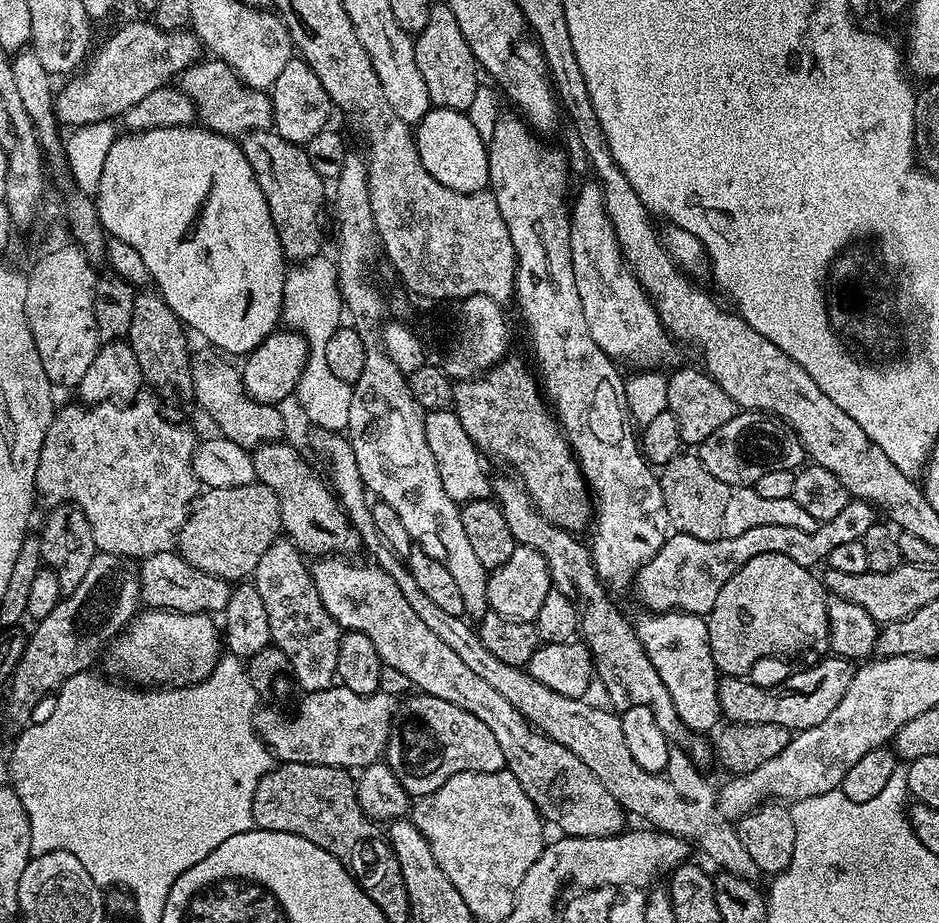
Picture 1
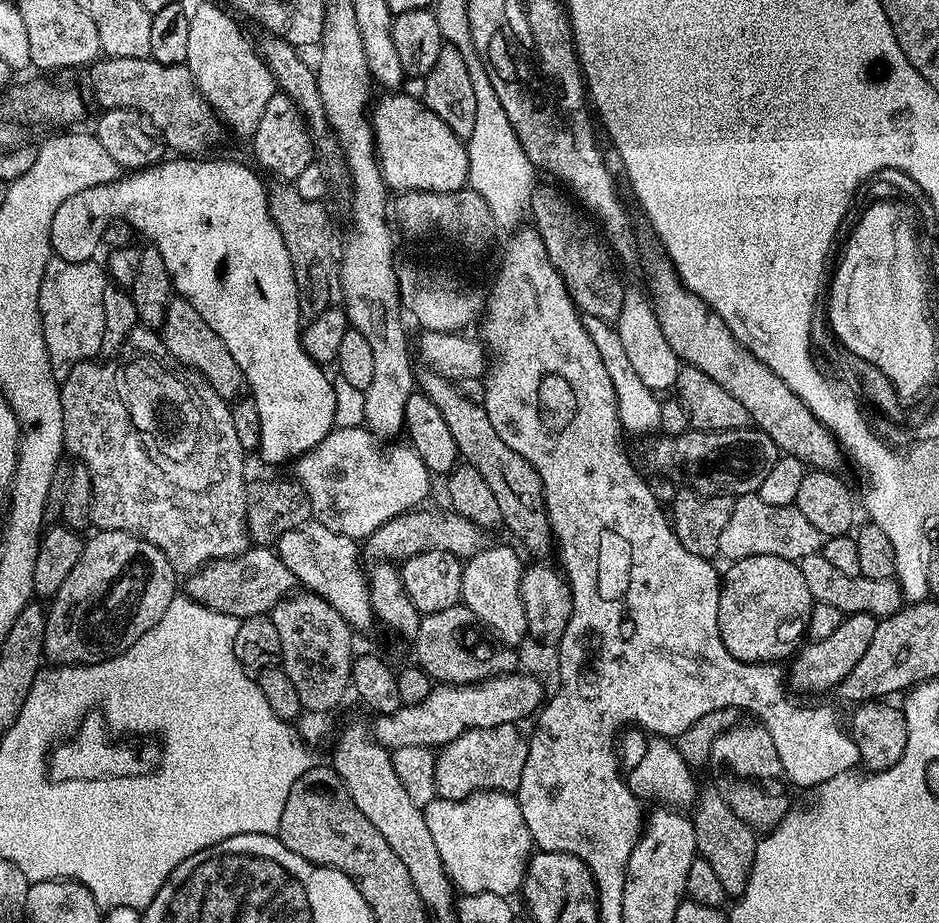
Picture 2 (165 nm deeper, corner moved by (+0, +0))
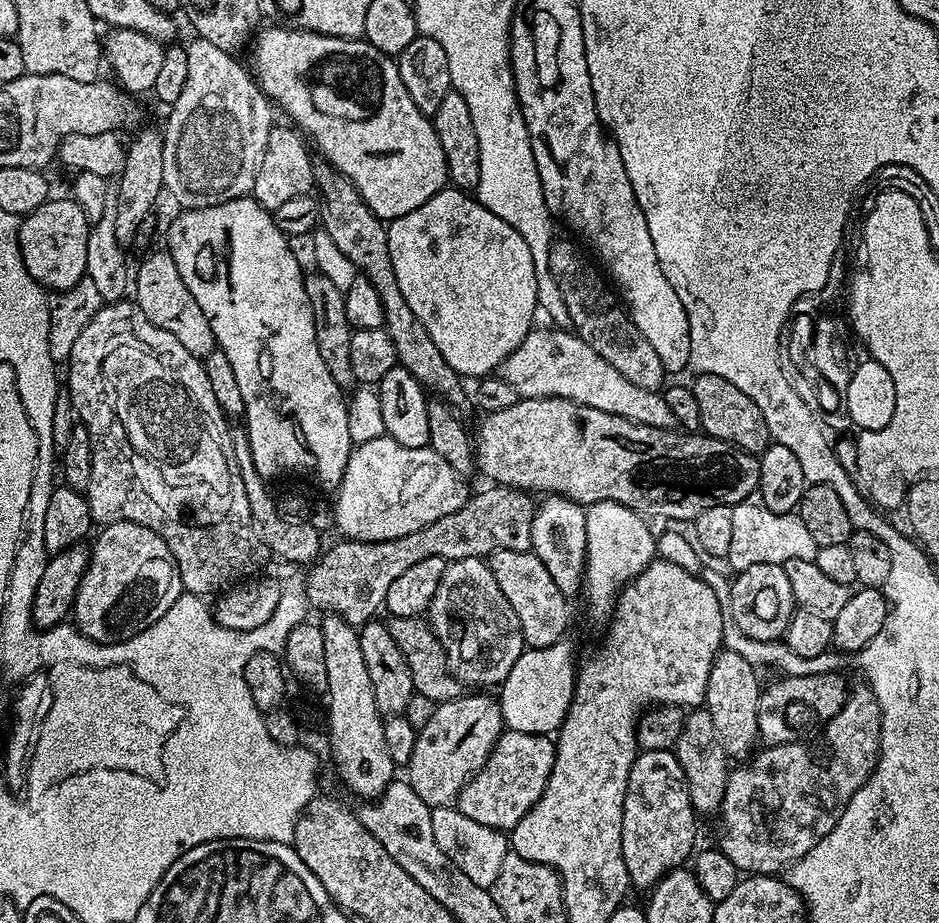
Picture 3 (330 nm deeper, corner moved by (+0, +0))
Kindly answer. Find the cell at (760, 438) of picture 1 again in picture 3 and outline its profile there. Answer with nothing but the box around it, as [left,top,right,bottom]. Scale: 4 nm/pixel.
[474,398,760,522]

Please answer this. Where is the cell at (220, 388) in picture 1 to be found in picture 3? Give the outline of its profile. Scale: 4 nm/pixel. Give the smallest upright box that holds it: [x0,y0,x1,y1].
[134,250,217,357]

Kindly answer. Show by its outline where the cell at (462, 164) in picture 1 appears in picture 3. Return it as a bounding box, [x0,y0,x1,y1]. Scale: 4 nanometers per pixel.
[250,27,449,222]

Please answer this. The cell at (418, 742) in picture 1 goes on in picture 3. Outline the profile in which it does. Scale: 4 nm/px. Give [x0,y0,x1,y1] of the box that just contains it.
[454,730,556,830]

